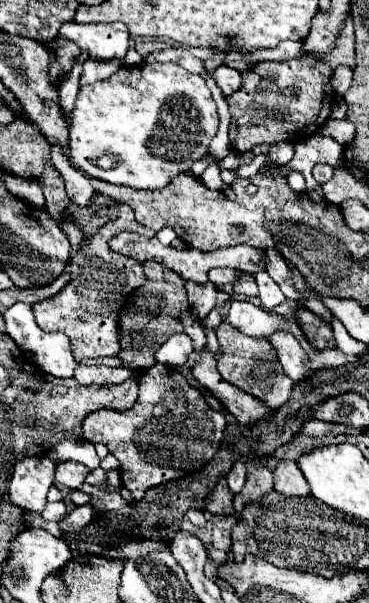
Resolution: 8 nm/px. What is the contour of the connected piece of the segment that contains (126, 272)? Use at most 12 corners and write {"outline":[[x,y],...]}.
{"outline":[[127,204],[67,262],[67,286],[33,304],[65,330],[77,362],[119,354],[121,312],[145,282],[117,254],[121,232],[153,230]]}

